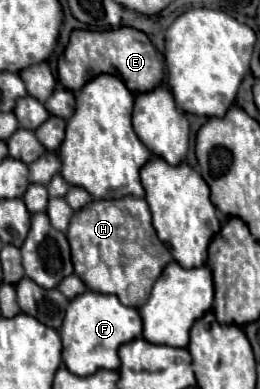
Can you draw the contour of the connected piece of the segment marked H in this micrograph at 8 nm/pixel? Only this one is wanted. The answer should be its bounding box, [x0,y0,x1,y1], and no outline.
[67,196,171,308]

